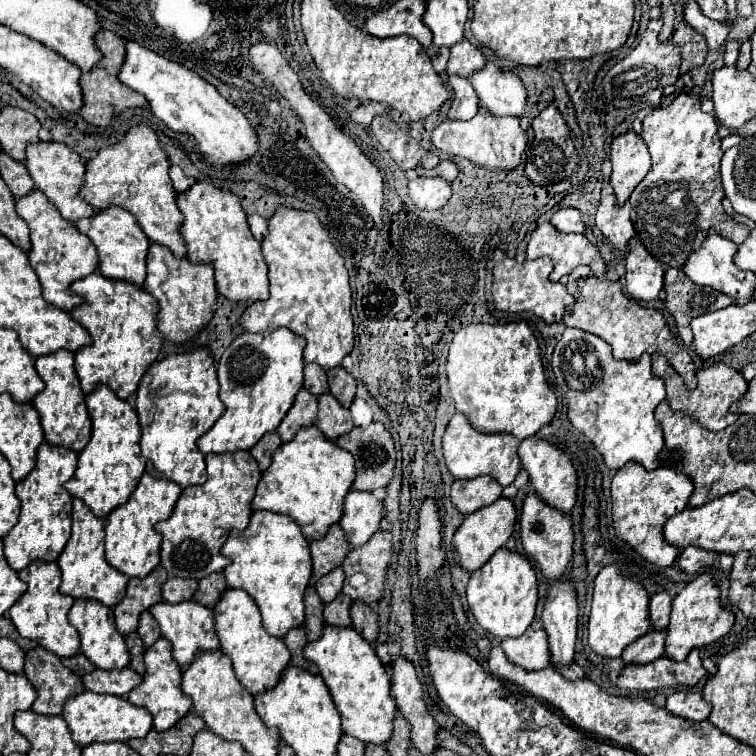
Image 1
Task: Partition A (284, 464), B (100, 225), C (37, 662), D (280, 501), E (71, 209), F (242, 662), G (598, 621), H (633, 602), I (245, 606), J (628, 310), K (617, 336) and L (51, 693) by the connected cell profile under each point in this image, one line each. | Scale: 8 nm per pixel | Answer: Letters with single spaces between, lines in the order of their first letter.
A D
B
C L
E
F I
G H
J K

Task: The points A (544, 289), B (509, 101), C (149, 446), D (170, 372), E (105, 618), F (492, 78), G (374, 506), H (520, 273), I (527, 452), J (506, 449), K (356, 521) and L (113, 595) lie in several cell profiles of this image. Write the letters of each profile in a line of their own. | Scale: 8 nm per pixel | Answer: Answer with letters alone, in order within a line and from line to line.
A H
B F
C D
E
G K
I
J
L

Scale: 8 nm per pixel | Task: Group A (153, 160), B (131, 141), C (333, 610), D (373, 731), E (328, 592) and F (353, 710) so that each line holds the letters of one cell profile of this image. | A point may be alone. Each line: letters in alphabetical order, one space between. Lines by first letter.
A B
C
D F
E

